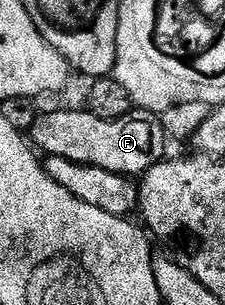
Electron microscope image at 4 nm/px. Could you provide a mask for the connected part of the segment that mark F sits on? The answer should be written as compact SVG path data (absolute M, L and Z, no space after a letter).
M83 108L55 110L52 114L40 113L31 126L29 138L34 149L39 152L44 150L44 155L79 162L82 166L105 168L124 176L143 175L146 170L164 161L169 147L163 123L154 113L135 112L110 122L101 120Z

